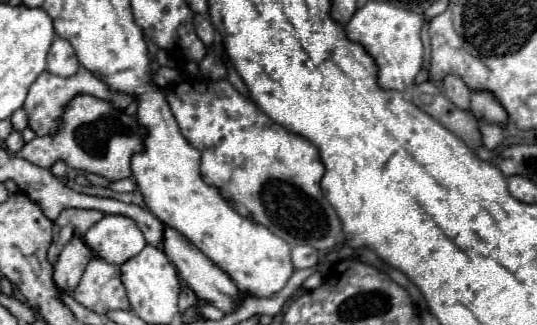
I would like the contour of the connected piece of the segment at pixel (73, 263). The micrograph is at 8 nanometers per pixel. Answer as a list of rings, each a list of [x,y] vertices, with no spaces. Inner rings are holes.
[[[77,236],[71,238],[71,242],[61,250],[57,264],[53,266],[55,288],[65,294],[71,294],[83,276],[89,256],[91,256],[91,252],[85,246],[85,242],[77,240]]]

